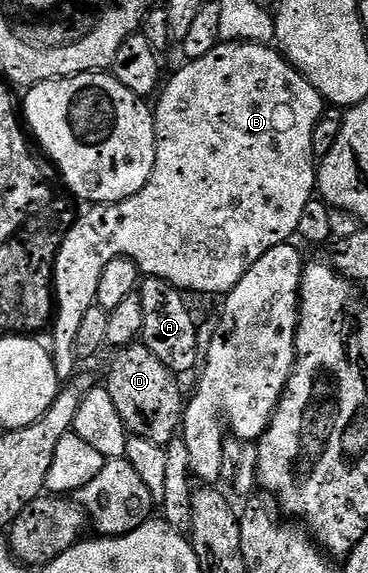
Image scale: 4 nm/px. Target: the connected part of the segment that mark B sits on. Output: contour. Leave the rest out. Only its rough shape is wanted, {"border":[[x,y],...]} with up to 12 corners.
{"border":[[273,45],[165,79],[136,196],[67,229],[54,367],[116,258],[225,296],[298,233],[320,92]]}

